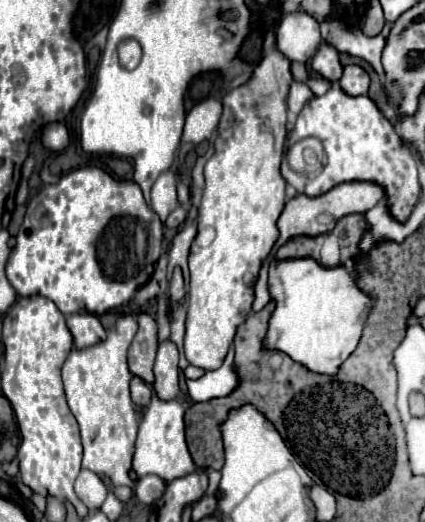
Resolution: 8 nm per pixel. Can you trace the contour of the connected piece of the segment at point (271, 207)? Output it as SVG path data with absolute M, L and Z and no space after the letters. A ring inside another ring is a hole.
M273 49L271 53L267 53L263 57L263 63L259 63L253 71L253 77L247 85L243 87L237 87L233 91L229 91L225 97L223 97L223 117L221 117L221 123L219 123L219 129L217 129L217 137L215 137L215 151L211 155L211 159L205 163L205 189L203 189L203 201L199 205L199 225L197 225L197 237L193 241L193 247L191 247L191 255L189 255L189 307L187 307L187 319L185 319L185 357L191 365L203 369L203 371L215 371L221 367L233 339L235 339L235 333L237 333L237 327L247 319L247 313L251 313L251 305L253 305L253 299L255 299L255 291L253 291L253 285L259 277L259 269L263 265L263 261L269 257L277 237L279 237L279 229L277 229L277 219L285 207L285 179L281 177L281 171L279 171L279 165L281 165L281 157L283 157L283 143L285 143L285 121L287 121L287 91L289 91L289 83L293 81L291 77L291 61L277 49ZM255 99L263 99L263 107L259 107L259 111L255 111Z

